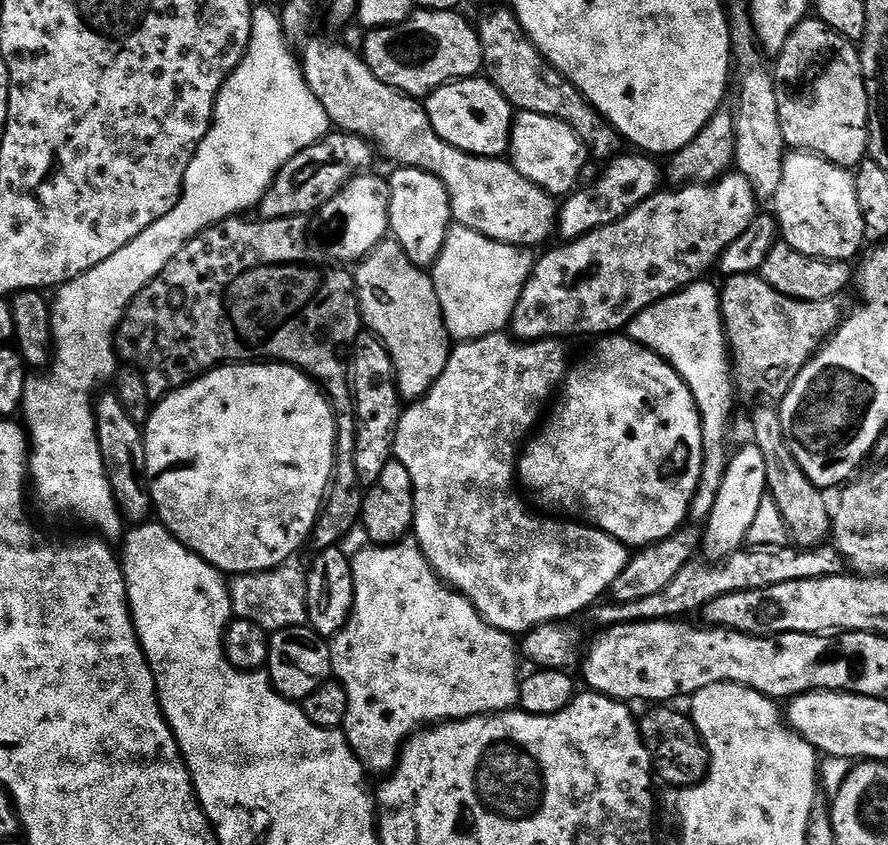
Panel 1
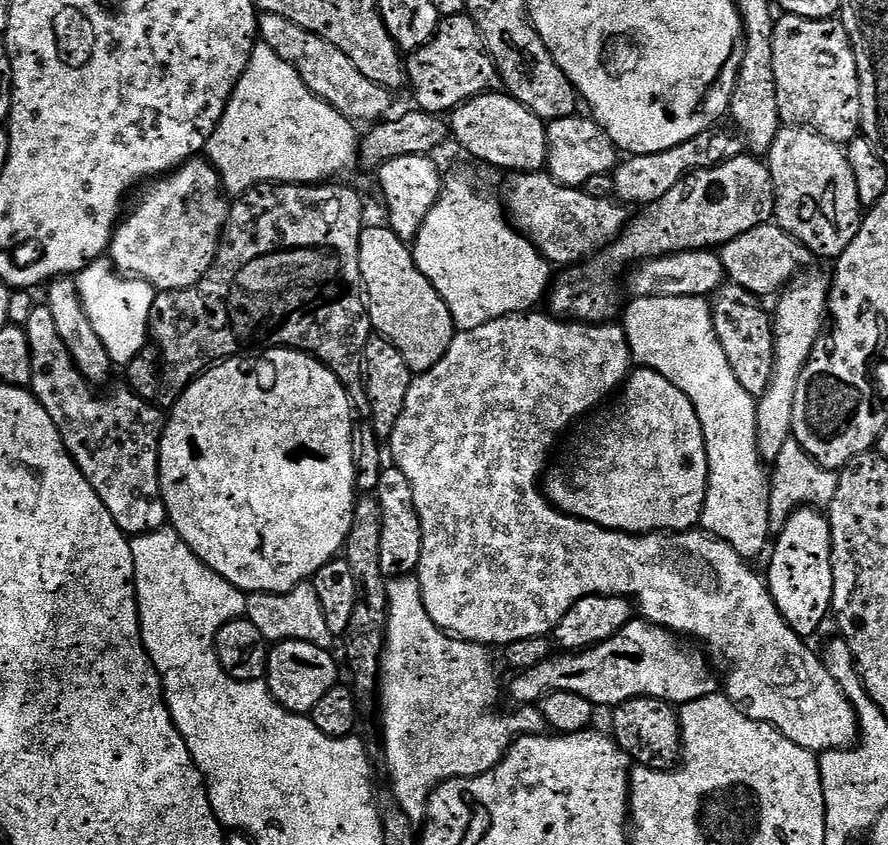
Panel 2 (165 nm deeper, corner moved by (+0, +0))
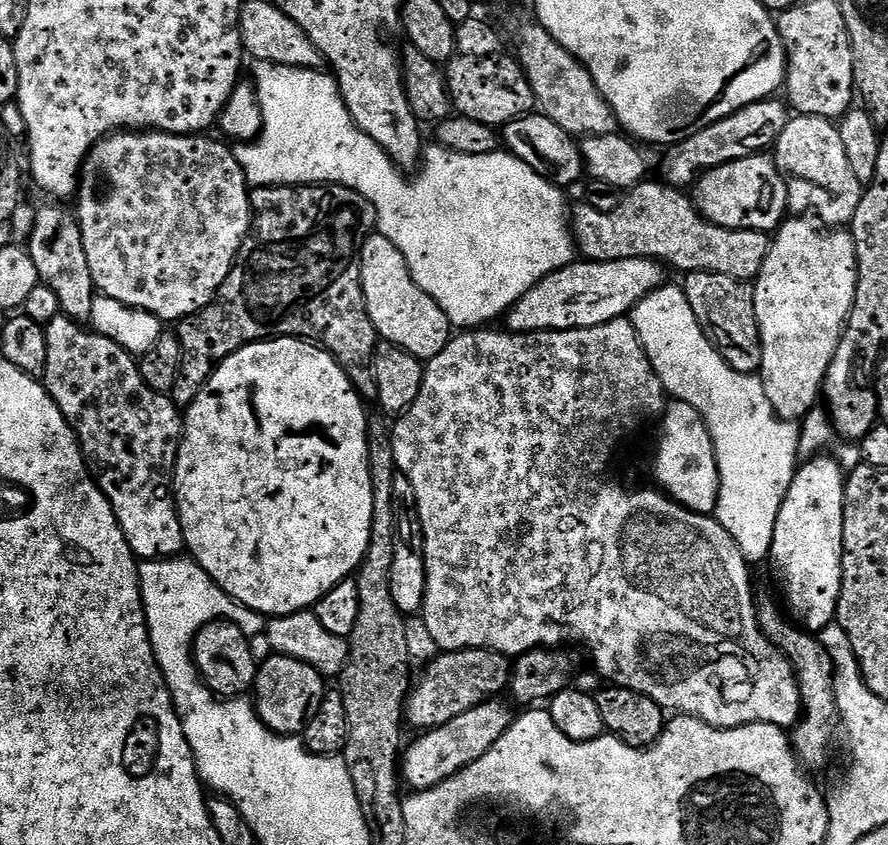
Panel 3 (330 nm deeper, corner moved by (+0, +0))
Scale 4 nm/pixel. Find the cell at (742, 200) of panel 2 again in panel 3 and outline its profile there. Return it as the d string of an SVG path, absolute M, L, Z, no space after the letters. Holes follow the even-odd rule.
M757 154L747 156L734 162L726 162L717 168L711 168L708 172L701 172L694 181L694 187L690 195L692 203L696 205L697 212L704 219L709 220L712 224L717 224L723 228L741 228L742 230L754 230L765 234L775 233L776 229L784 223L786 213L784 211L790 208L788 191L784 185L784 178L780 171L776 169L775 159L767 155Z

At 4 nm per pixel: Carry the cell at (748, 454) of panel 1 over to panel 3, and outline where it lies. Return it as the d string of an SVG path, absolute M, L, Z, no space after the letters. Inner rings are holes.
M785 219L771 237L766 262L754 281L754 310L762 342L758 375L764 384L766 398L770 398L770 406L774 406L783 420L793 422L802 421L821 399L828 367L838 350L840 337L844 335L848 316L852 313L856 283L860 277L856 243L851 231L821 230L815 223L812 224L804 220Z

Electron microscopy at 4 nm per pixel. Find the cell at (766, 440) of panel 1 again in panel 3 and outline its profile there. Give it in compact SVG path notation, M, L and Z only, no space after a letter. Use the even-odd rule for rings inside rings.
M689 272L683 279L682 287L690 302L690 310L694 310L698 326L702 326L706 338L715 346L718 354L722 354L724 361L734 370L759 373L762 342L754 310L753 285L717 272Z

